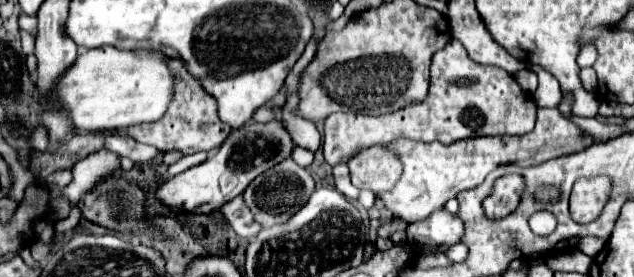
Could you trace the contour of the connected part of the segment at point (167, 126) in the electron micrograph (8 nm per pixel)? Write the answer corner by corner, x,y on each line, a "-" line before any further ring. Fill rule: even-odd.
168,59
168,69
174,77
174,99
170,101
166,115
152,123
140,123
128,127
128,135
140,143
154,145
162,153
180,151
184,155
192,155
198,151
212,151
220,147
232,129
216,117
214,97
210,97
208,93
204,93
204,89
200,89
200,83
196,83
190,77
180,59

